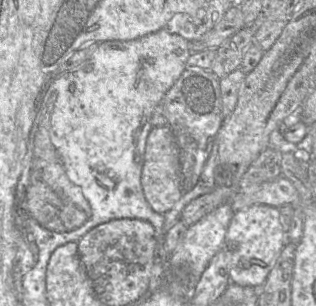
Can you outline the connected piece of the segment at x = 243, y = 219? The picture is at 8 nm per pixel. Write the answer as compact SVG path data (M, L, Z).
M252 205L234 212L227 228L225 248L229 251L229 277L243 288L260 288L287 242L278 208Z

